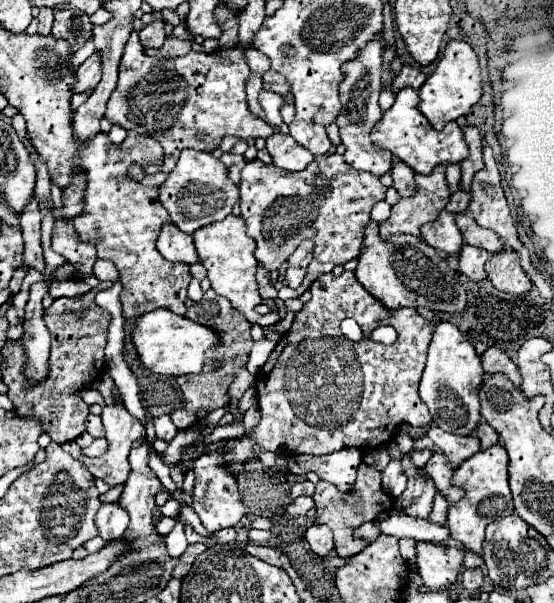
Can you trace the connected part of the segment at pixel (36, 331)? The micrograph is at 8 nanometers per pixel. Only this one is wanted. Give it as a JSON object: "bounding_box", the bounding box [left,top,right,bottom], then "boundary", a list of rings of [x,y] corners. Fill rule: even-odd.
{"bounding_box":[22,281,50,383],"boundary":[[[38,281],[30,287],[30,301],[26,305],[22,345],[26,345],[26,379],[38,383],[46,377],[46,363],[50,357],[50,331],[42,321],[42,297],[48,293],[48,283]]]}

